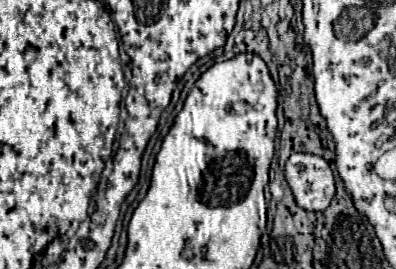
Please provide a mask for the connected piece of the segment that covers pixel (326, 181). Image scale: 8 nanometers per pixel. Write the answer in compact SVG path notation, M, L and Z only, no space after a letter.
M292 154L284 166L284 176L300 208L312 212L330 206L334 198L334 174L322 156Z

